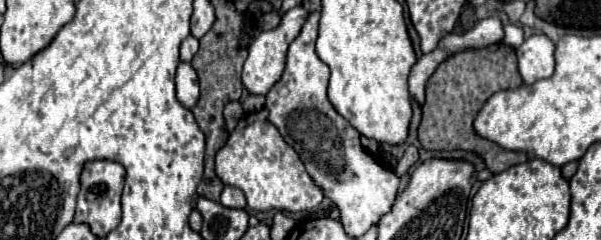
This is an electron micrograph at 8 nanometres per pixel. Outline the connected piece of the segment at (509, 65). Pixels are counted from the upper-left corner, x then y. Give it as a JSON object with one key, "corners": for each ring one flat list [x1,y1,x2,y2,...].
{"corners":[[502,43,490,45,486,49,468,49,456,55,450,55,440,67,432,73,426,83,426,101,422,105,422,123,418,127,418,139,426,149,470,149,482,155,486,167,494,173,506,171,512,165,528,161,528,153,524,151,506,151,492,141,478,139,474,133,474,119,486,99,498,91,518,89,522,85,522,77,518,73,516,55,512,49,506,49]]}

